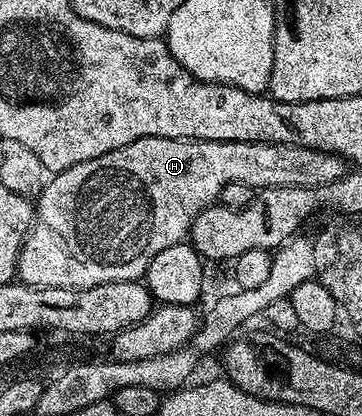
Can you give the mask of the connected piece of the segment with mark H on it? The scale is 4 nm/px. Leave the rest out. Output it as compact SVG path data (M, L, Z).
M158 136L139 138L127 146L119 146L119 150L111 150L111 154L91 158L91 162L79 162L79 166L71 166L67 170L50 175L46 179L45 187L41 189L40 196L36 197L33 224L25 235L25 241L17 259L17 276L20 283L29 284L32 288L90 288L96 284L106 284L107 282L140 281L145 275L147 266L151 266L151 258L155 258L155 254L159 254L159 250L167 250L167 246L182 243L189 235L189 228L193 224L193 219L203 209L220 201L223 186L227 186L231 182L243 182L243 186L251 186L255 190L278 188L279 186L318 188L343 178L346 171L346 161L342 160L340 156L323 150L311 150L303 146L223 142L222 140L176 140L175 138L159 138Z

